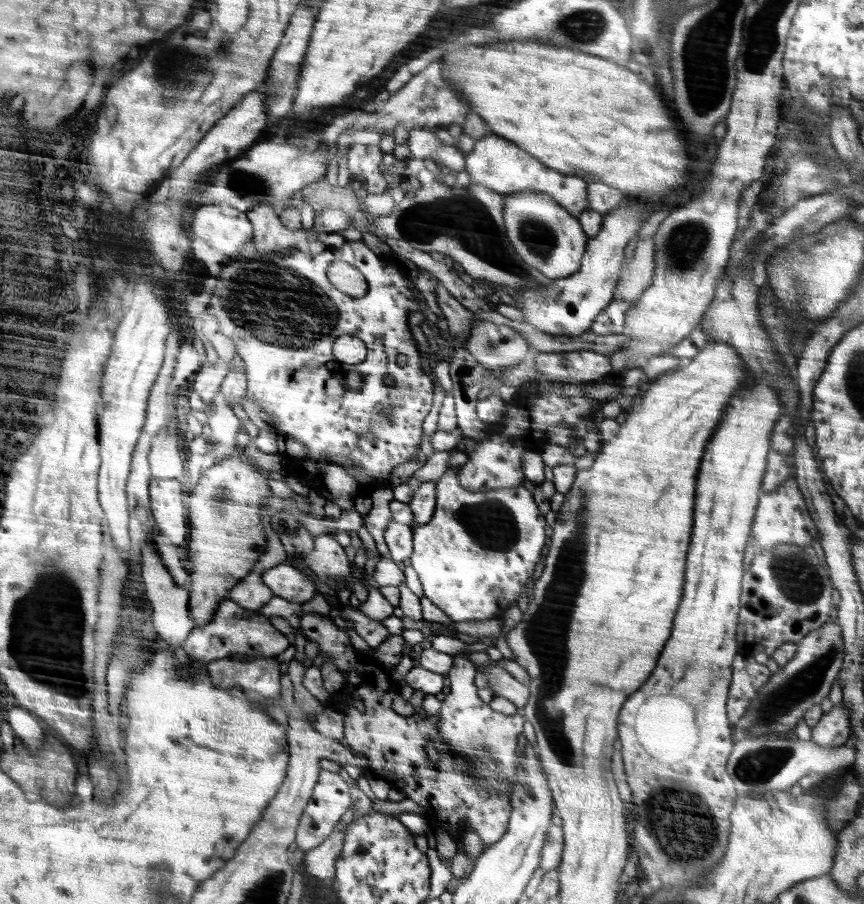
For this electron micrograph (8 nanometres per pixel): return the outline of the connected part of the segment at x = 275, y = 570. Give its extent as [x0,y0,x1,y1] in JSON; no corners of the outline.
[262,556,319,604]

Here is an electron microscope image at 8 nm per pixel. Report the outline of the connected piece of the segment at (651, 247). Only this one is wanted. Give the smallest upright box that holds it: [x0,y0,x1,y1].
[614,236,656,301]

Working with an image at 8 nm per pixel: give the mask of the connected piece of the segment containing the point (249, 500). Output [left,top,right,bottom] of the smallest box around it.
[186,455,271,626]

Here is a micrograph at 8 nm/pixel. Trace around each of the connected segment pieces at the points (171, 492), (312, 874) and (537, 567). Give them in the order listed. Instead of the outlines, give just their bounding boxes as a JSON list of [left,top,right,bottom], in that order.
[[151,478,188,544],[304,824,350,880],[407,466,550,622]]

